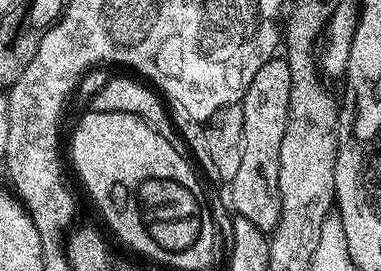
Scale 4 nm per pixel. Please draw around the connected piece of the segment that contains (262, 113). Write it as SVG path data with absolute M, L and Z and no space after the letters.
M274 57L254 73L250 89L242 100L244 128L242 129L242 162L238 174L230 184L232 211L246 217L258 229L272 232L280 216L280 190L278 189L278 153L282 133L286 131L286 117L290 107L290 65L283 57Z

